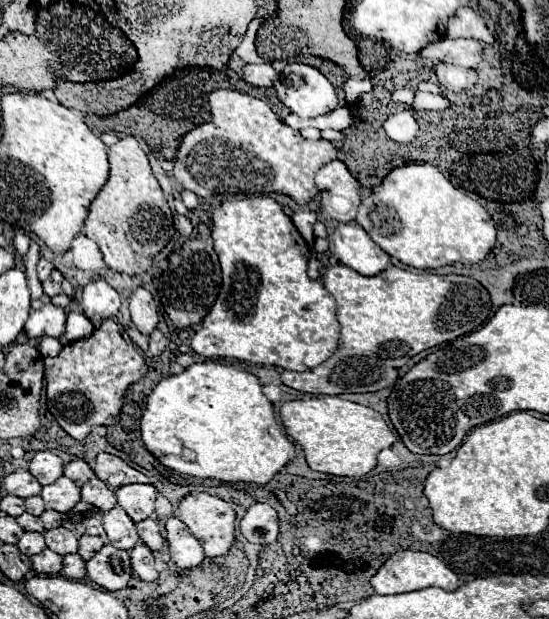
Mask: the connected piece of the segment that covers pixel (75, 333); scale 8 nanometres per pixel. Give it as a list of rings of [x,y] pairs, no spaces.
[[[69,313],[67,315],[67,333],[61,337],[61,343],[69,341],[79,341],[81,337],[93,335],[93,323],[83,315],[83,313]]]

